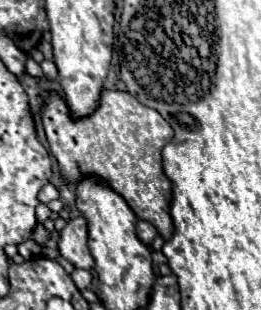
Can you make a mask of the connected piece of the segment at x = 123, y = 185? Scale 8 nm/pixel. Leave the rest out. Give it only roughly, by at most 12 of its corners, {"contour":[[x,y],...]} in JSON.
{"contour":[[129,92],[73,120],[49,94],[43,126],[71,184],[89,174],[171,238],[161,150],[173,130]]}

